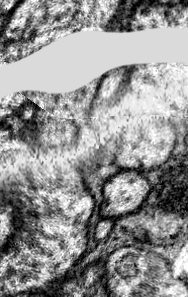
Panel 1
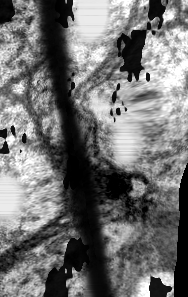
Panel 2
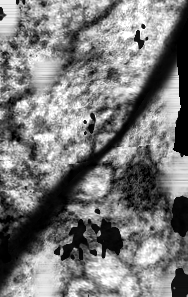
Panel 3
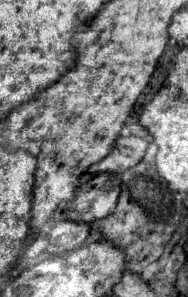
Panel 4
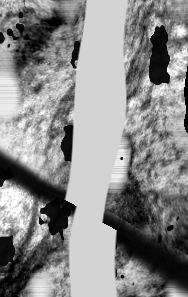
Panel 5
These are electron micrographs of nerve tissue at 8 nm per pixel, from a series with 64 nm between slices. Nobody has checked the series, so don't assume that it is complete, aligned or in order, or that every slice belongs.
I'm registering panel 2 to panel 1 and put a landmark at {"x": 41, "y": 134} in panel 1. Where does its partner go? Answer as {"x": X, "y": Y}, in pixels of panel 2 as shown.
{"x": 37, "y": 92}

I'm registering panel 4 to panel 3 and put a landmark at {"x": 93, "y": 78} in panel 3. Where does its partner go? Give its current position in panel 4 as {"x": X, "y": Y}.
{"x": 95, "y": 80}

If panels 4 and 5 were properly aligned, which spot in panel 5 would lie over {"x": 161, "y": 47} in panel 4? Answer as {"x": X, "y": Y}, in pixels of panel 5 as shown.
{"x": 137, "y": 49}

